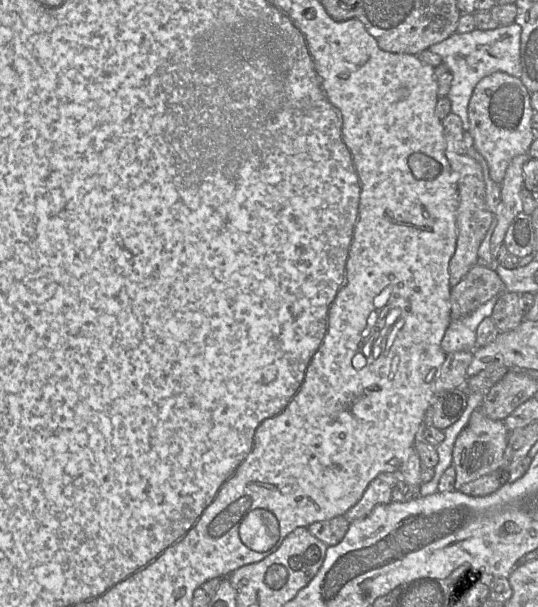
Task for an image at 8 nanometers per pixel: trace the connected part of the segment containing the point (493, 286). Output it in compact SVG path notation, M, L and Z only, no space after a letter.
M476 264L450 289L450 317L461 319L505 291L504 283L490 267Z

